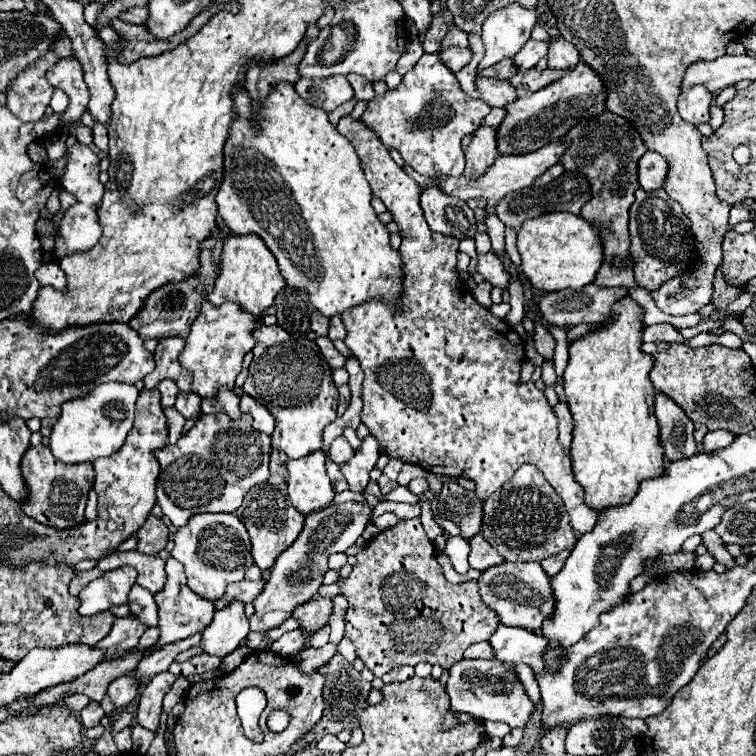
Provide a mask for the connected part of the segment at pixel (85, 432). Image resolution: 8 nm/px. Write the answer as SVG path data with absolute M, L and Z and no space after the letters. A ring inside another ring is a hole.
M108 382L96 386L88 396L74 398L62 404L62 414L50 434L52 454L66 464L94 462L102 456L112 456L118 452L132 430L134 404L138 398L138 388L120 382Z

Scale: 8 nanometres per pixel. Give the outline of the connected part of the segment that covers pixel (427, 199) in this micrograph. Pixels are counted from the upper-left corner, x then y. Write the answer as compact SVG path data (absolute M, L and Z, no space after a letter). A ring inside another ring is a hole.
M426 188L420 198L420 206L424 210L426 222L430 230L462 238L474 238L476 220L474 212L464 200L444 194L440 188Z

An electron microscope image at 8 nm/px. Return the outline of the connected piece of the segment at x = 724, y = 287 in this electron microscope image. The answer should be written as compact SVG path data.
M718 268L716 270L716 278L714 278L714 296L712 296L712 302L718 306L716 310L722 312L736 296L740 296L744 292L744 288L736 288L736 286L730 286L724 276L722 276L722 270Z

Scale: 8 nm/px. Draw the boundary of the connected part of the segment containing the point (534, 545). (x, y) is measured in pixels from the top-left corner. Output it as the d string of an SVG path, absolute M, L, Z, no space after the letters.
M522 466L482 508L482 536L506 558L506 562L540 562L576 544L564 502L536 466Z

